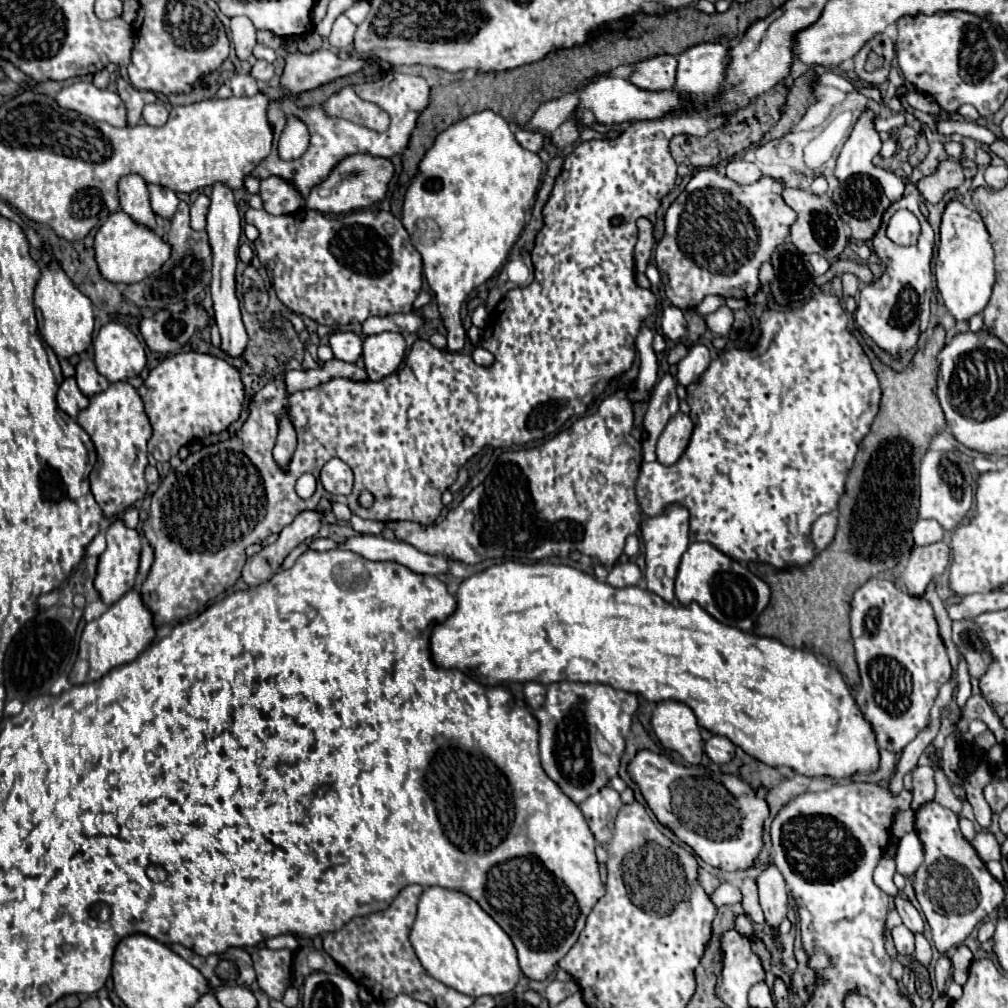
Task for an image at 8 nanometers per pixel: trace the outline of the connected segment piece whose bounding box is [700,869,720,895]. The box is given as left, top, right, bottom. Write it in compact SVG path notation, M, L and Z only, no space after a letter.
M700 869L700 883L702 883L702 887L704 887L704 891L706 893L714 893L714 889L720 885L720 881L716 879L716 877L712 877L708 871L704 871L704 869Z

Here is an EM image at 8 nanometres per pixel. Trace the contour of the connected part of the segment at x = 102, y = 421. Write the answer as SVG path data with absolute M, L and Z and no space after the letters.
M112 383L106 391L94 395L86 409L76 417L76 423L90 435L96 447L96 463L90 471L90 489L106 519L120 517L130 505L146 495L144 467L148 465L146 441L152 435L150 421L136 389L126 383Z

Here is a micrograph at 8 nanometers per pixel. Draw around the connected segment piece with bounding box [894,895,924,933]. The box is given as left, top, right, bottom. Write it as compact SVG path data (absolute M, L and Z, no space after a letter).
M900 895L894 897L894 905L896 905L896 911L900 913L904 925L912 931L912 933L922 933L924 931L924 921L920 917L920 913L916 911L916 907L908 901L904 901Z

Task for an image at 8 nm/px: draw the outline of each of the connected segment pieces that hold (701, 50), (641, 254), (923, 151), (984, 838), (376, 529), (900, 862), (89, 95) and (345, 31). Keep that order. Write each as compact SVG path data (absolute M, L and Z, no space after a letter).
M700 43L678 55L676 89L684 95L712 95L726 83L730 45Z
M638 219L636 221L638 227L638 243L634 249L634 259L636 259L636 271L644 273L650 255L652 255L652 247L654 247L654 237L652 237L652 223L648 219Z
M920 133L920 137L918 137L918 147L916 147L916 151L910 155L910 163L916 167L926 155L928 155L928 143L926 143L924 133Z
M982 829L980 833L976 833L972 845L984 863L988 863L992 859L1000 859L1000 843L988 829Z
M356 515L350 517L350 525L352 525L354 531L366 533L366 535L378 535L384 529L384 523L380 523L380 521L368 521L368 519L362 519L362 517L356 517Z
M912 831L912 833L906 833L902 839L900 839L900 845L898 845L898 853L896 853L896 865L898 865L898 873L912 879L914 873L918 871L918 867L922 865L924 861L924 849L922 849L922 841L918 839L918 835Z
M78 81L60 89L56 93L56 103L94 121L104 121L116 127L126 125L126 109L122 99L108 89L96 89L86 81Z
M340 15L334 21L334 27L332 27L332 33L330 33L328 39L336 49L348 51L354 43L354 33L356 33L356 25L346 15Z

